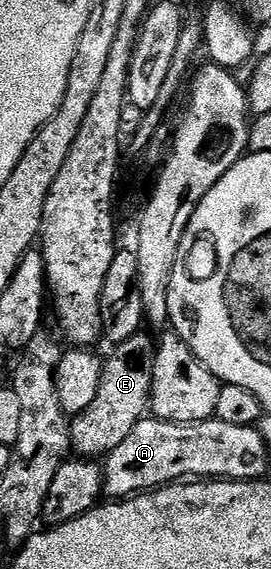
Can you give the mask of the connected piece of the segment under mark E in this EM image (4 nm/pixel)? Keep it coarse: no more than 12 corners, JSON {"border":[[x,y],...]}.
{"border":[[156,342],[114,346],[70,418],[79,459],[103,459],[144,420]]}

